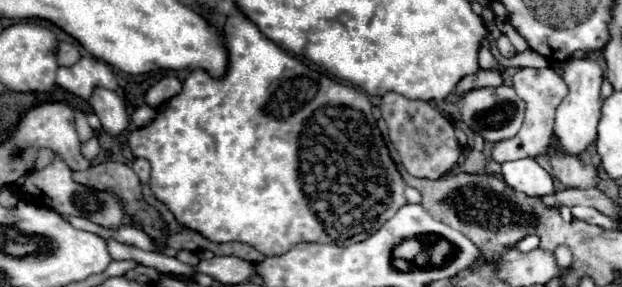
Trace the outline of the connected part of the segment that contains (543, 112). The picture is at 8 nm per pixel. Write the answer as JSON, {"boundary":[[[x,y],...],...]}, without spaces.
{"boundary":[[[520,68],[514,78],[514,88],[520,94],[520,98],[526,102],[526,118],[520,128],[520,132],[510,138],[508,142],[498,142],[492,150],[492,158],[496,162],[508,162],[508,160],[518,160],[526,156],[542,156],[550,148],[550,136],[552,136],[552,126],[554,126],[554,112],[564,94],[568,92],[564,80],[552,70],[552,68]]]}

